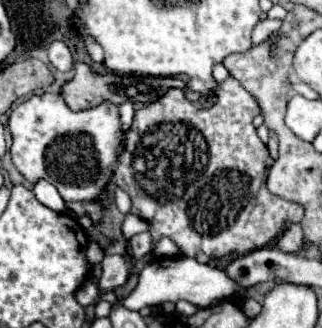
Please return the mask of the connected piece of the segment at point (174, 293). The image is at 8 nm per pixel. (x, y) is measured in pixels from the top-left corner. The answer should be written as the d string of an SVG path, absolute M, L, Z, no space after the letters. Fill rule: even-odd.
M174 257L174 259L158 259L156 263L150 263L148 267L144 267L140 271L140 285L136 285L136 289L120 303L132 311L140 311L142 307L176 303L184 299L202 309L226 297L242 297L242 295L244 295L244 289L236 285L222 269L212 269L210 265L204 265L190 257Z

